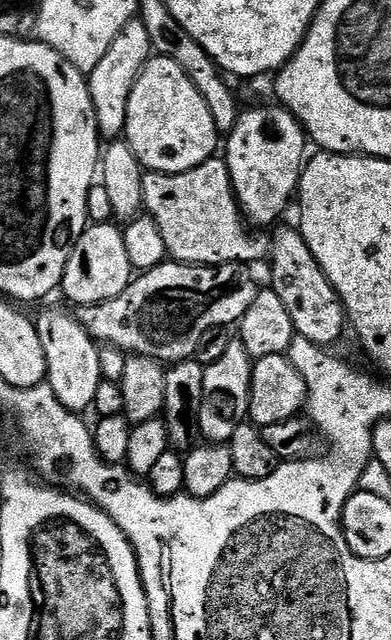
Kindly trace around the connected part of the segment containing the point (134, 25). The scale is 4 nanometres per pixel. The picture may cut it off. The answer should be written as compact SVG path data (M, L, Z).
M136 18L128 22L125 30L117 34L117 38L113 38L113 46L109 46L109 54L105 54L105 58L101 58L101 62L97 62L97 66L89 74L87 85L93 98L100 137L119 138L126 133L129 94L133 94L133 86L152 55L149 30L143 25L142 19Z

